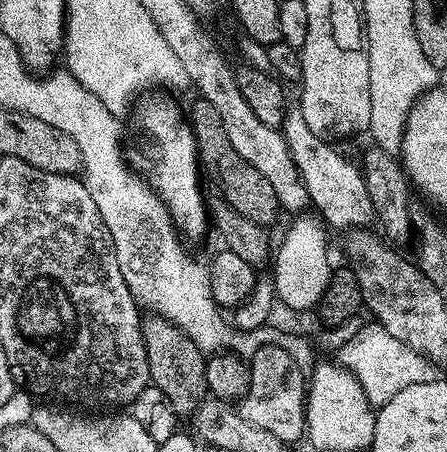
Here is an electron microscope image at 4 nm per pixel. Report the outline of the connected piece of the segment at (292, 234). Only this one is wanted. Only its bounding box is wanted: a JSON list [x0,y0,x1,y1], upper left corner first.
[272,216,332,311]

